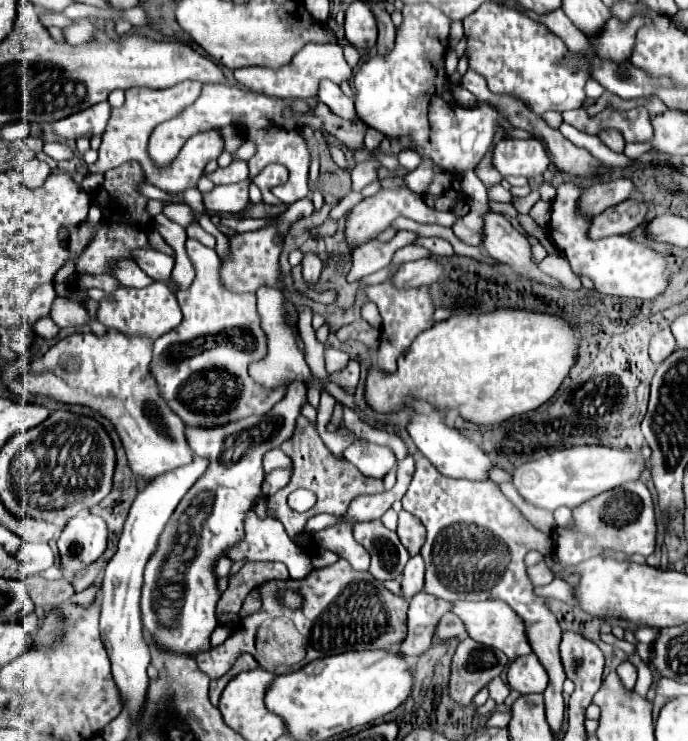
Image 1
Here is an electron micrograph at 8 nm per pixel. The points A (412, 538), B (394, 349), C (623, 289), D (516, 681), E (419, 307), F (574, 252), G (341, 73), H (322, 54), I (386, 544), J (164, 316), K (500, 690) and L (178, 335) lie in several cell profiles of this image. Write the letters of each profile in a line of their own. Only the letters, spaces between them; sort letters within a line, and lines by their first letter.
A
B E
C F
D
G H
I
J
K
L

